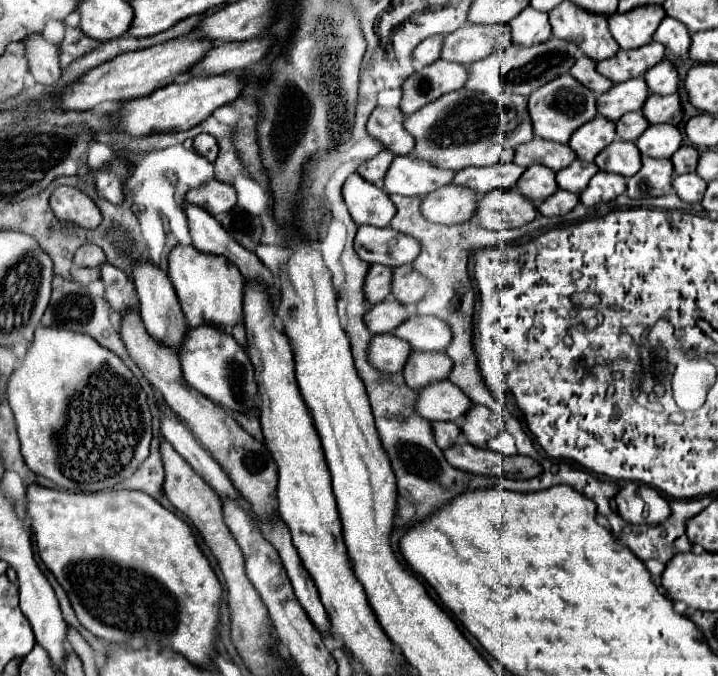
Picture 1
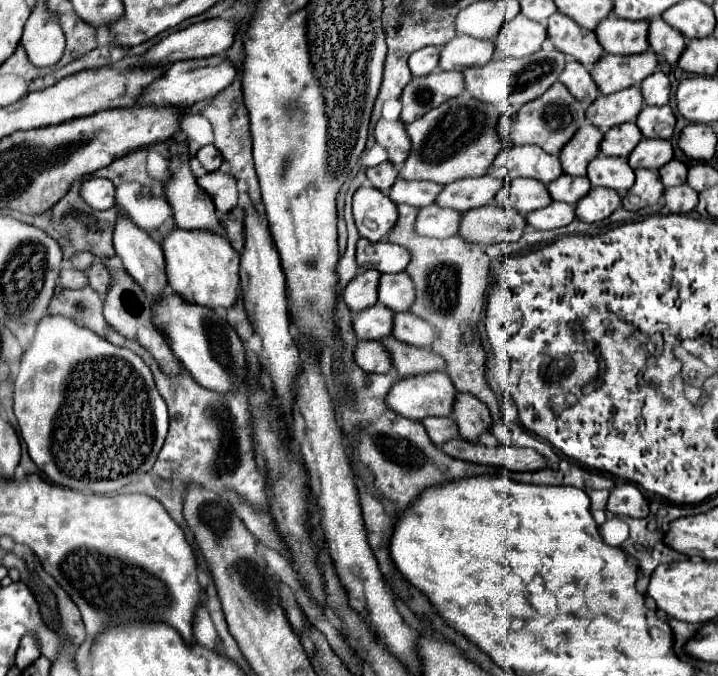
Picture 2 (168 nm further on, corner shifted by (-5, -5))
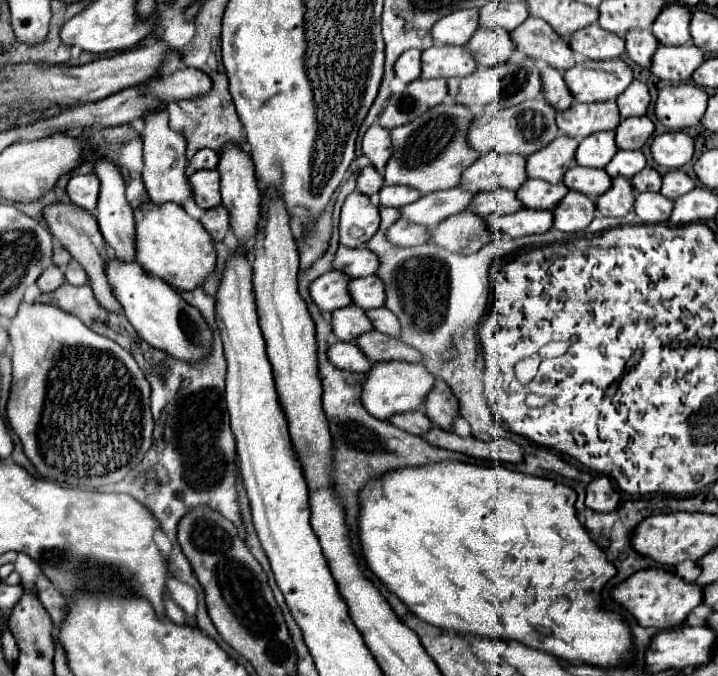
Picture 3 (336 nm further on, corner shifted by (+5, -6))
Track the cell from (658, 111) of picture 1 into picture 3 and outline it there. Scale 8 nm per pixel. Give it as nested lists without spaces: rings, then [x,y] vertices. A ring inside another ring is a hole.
[[[648,116],[626,118],[616,128],[616,144],[622,150],[640,150],[654,132],[654,124]]]

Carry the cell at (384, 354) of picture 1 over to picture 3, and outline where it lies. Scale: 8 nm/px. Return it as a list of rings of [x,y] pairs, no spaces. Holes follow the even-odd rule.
[[[336,342],[330,346],[328,350],[330,362],[340,368],[340,370],[348,370],[348,372],[358,372],[358,374],[368,374],[372,364],[370,360],[362,354],[362,350],[358,350],[356,344],[344,344],[344,342]]]

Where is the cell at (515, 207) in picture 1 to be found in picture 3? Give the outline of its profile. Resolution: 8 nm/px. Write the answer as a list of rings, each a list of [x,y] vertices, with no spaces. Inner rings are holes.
[[[464,210],[442,220],[432,232],[432,240],[438,246],[460,254],[474,254],[492,238],[496,236],[486,230],[486,220],[478,218],[478,214],[472,210]]]

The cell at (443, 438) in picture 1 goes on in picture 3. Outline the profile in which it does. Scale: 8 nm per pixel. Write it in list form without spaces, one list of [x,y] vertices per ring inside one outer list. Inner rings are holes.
[[[406,412],[406,414],[396,414],[390,418],[390,422],[414,436],[424,436],[430,428],[432,428],[432,422],[430,418],[426,418],[424,412]]]

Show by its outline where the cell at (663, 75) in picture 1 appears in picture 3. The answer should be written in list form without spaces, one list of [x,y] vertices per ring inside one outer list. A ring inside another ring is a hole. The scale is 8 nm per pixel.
[[[634,80],[620,96],[618,96],[618,108],[622,118],[630,116],[644,116],[650,106],[650,90],[644,82]]]

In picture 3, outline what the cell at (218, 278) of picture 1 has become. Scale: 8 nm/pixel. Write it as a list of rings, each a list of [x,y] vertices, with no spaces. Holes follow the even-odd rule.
[[[150,202],[142,206],[142,220],[136,222],[136,254],[146,274],[162,278],[180,292],[200,288],[216,268],[216,250],[210,234],[182,206],[172,202],[162,206]]]

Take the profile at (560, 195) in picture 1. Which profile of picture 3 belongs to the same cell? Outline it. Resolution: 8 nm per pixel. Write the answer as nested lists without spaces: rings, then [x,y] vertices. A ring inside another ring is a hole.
[[[520,210],[516,214],[506,216],[488,216],[486,218],[492,232],[506,234],[510,238],[520,238],[528,234],[544,234],[552,228],[554,216],[552,212],[544,210]]]

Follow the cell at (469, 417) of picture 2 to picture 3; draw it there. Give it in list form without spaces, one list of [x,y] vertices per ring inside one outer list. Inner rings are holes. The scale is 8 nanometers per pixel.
[[[436,382],[436,386],[430,390],[424,410],[426,410],[426,416],[434,422],[434,426],[442,430],[450,430],[454,424],[454,418],[460,414],[458,398],[454,398],[452,390],[444,382]]]

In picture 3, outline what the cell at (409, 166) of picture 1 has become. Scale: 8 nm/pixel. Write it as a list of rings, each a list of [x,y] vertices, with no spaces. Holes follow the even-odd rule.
[[[384,186],[380,190],[380,206],[402,208],[410,202],[416,202],[420,196],[420,190],[414,190],[410,186]]]

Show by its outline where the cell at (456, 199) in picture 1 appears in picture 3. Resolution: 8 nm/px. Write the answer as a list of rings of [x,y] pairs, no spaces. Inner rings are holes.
[[[400,218],[394,226],[390,226],[390,230],[386,234],[392,244],[402,246],[402,248],[426,244],[430,240],[430,228],[414,226],[412,222],[406,222],[404,218]]]

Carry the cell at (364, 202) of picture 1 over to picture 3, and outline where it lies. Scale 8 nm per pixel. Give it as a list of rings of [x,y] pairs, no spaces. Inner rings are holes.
[[[352,192],[342,204],[340,244],[348,248],[362,248],[376,234],[378,226],[378,206],[364,194]]]

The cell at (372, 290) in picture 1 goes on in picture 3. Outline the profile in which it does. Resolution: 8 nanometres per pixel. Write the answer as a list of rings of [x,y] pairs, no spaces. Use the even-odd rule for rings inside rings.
[[[332,270],[322,274],[310,284],[310,294],[312,300],[318,304],[322,312],[334,312],[338,308],[344,308],[352,304],[352,296],[348,290],[350,276],[342,274],[340,270]]]

